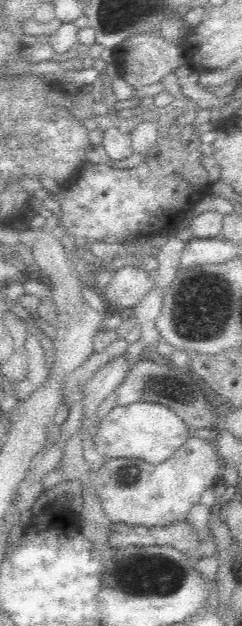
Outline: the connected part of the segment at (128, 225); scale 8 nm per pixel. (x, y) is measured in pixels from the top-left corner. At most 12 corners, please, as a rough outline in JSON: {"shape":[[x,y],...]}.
{"shape":[[177,114],[133,168],[79,165],[56,201],[70,241],[184,226],[208,194]]}

